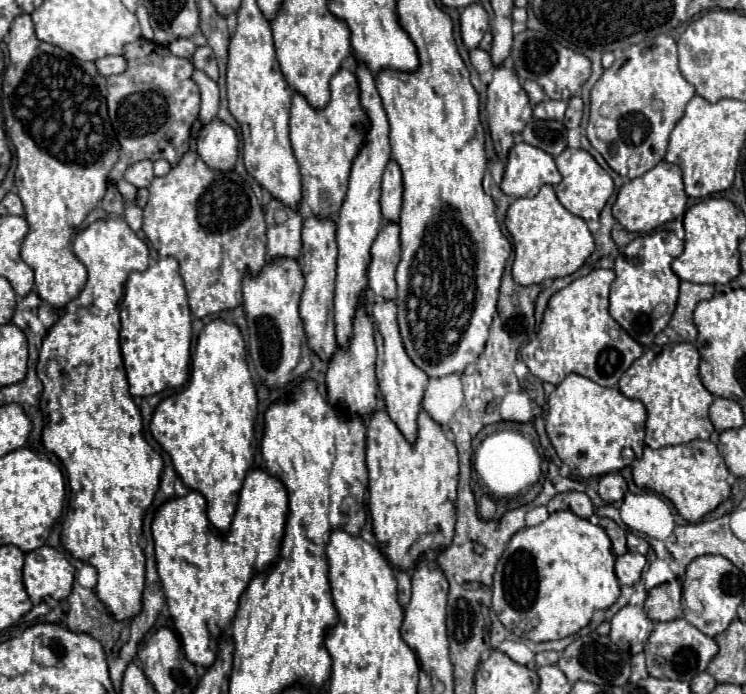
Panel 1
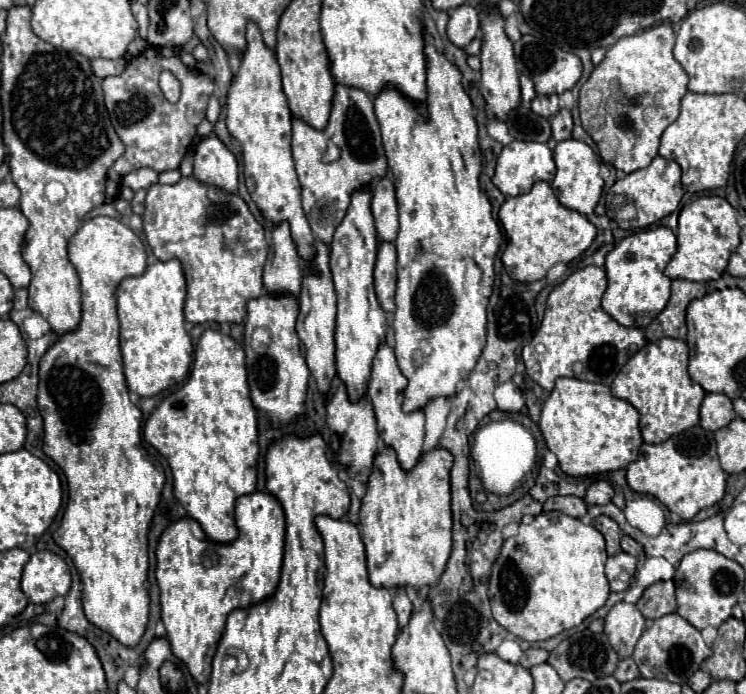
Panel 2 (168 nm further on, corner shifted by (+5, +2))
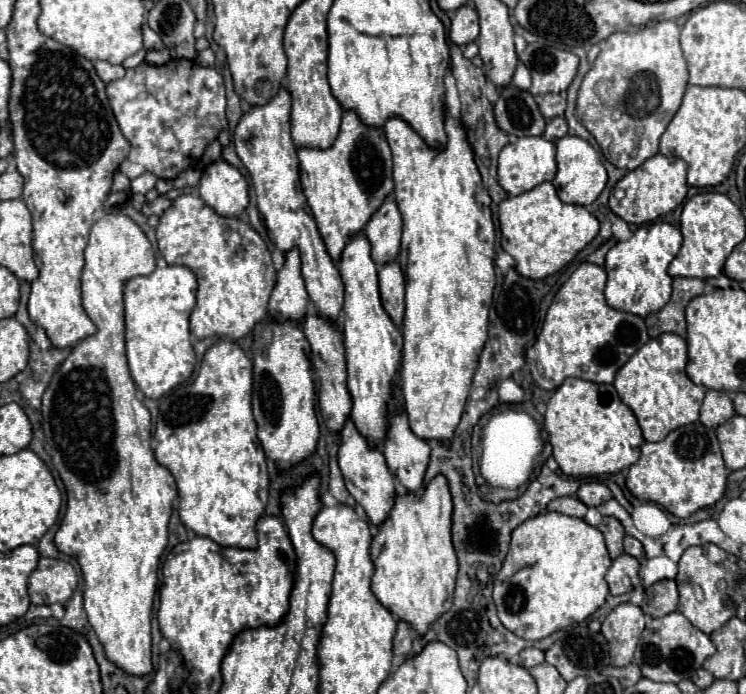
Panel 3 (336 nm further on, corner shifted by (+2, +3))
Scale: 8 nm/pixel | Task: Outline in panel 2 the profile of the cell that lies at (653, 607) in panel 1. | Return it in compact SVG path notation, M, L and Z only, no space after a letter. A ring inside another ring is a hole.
M673 580L659 581L651 587L647 587L637 601L637 609L643 613L647 619L659 619L663 615L675 613L677 603L675 603L675 583Z

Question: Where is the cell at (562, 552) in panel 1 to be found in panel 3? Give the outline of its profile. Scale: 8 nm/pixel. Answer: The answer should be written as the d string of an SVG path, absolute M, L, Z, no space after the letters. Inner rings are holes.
M546 512L528 518L514 530L510 552L494 580L494 604L498 608L500 622L520 638L540 640L560 628L586 620L606 602L608 584L604 580L604 574L610 564L612 560L608 556L602 532L584 520L560 512Z

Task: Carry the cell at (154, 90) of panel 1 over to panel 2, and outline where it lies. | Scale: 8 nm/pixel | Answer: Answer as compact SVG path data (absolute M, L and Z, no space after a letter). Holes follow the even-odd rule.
M147 47L141 55L133 57L125 71L117 77L103 79L105 107L111 123L125 145L125 153L109 169L109 179L121 181L127 173L139 167L151 167L157 173L167 169L179 169L183 155L187 153L197 125L205 119L209 95L215 89L211 75L197 69L187 69L179 57L159 57L155 47ZM171 71L181 81L181 97L177 103L159 103L159 73Z

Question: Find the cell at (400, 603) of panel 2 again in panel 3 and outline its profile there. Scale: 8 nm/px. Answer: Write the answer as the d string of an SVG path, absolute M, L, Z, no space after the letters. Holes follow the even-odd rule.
M398 622L398 632L394 636L392 652L394 656L408 656L412 650L412 638L410 638L410 626L406 622Z

